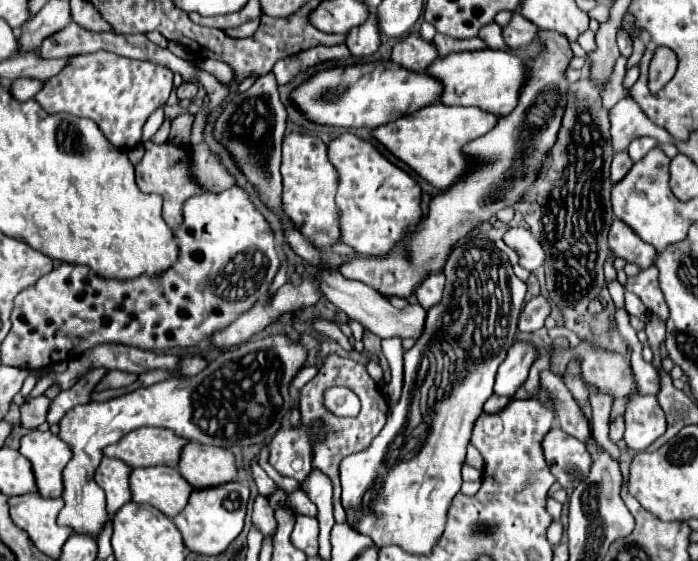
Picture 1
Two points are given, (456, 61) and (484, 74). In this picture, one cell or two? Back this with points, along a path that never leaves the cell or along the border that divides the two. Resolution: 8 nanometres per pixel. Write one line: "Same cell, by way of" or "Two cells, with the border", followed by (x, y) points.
Same cell, by way of (470, 70)

